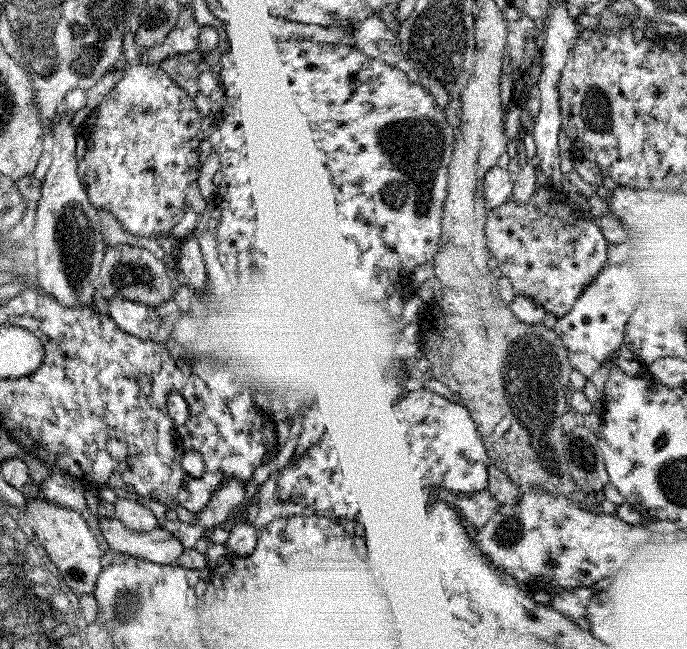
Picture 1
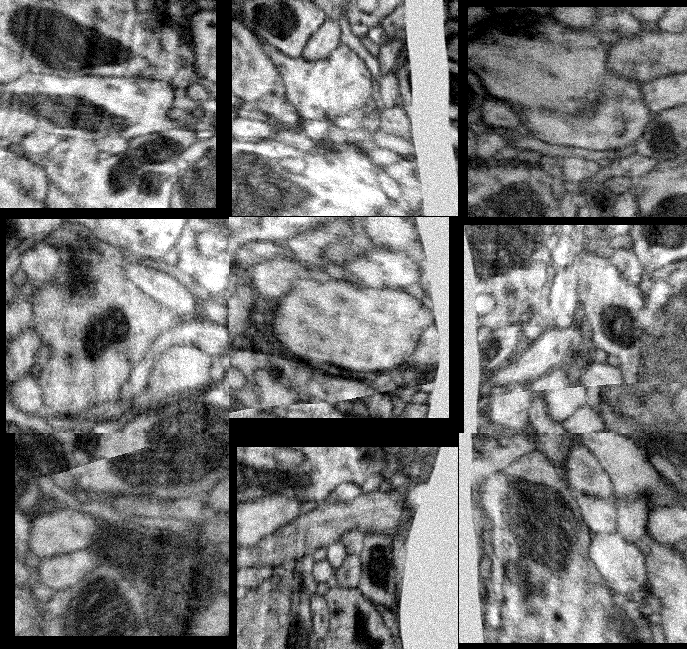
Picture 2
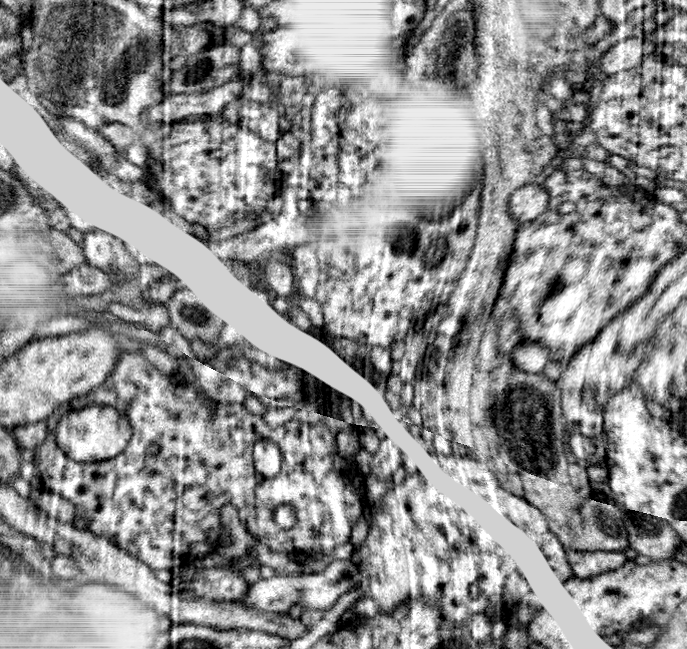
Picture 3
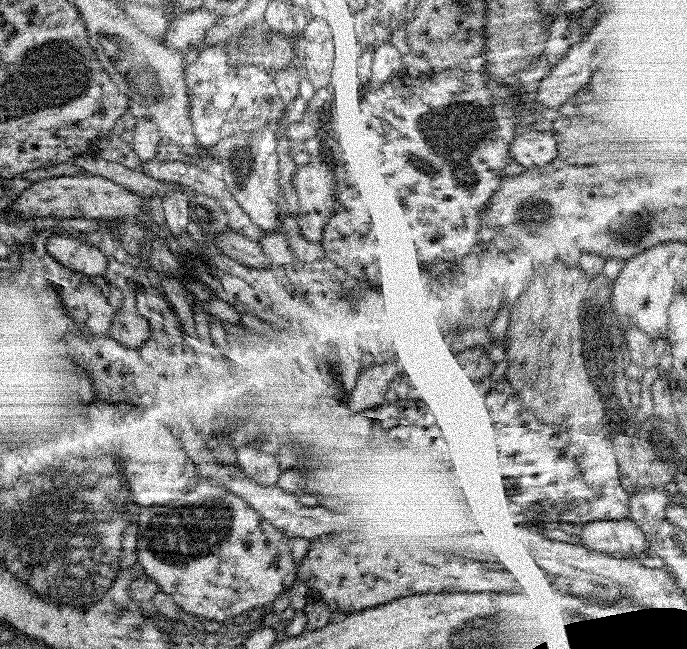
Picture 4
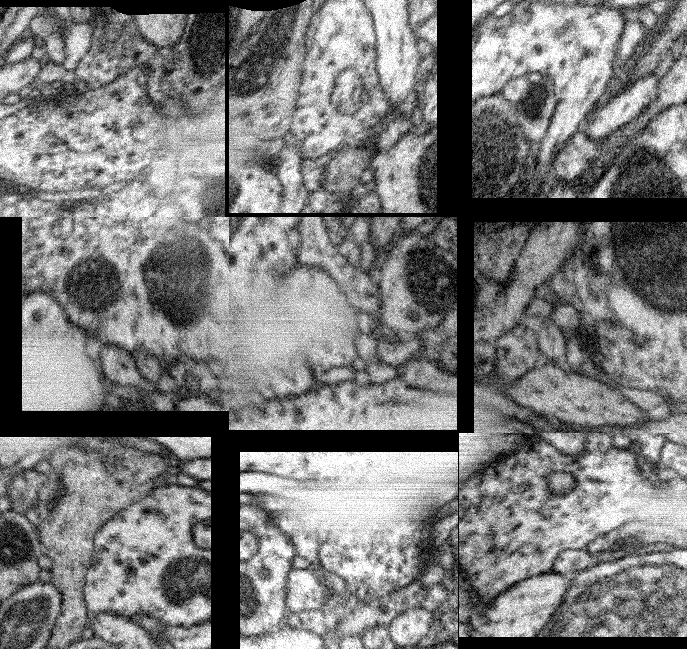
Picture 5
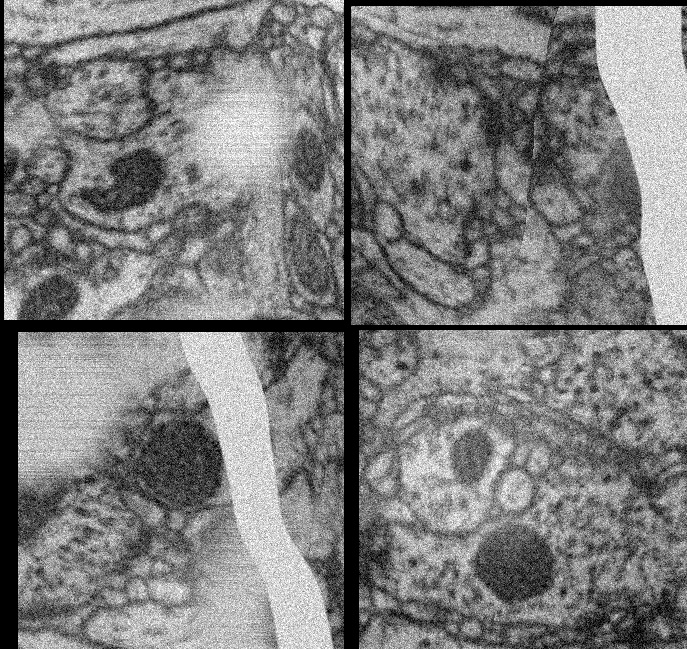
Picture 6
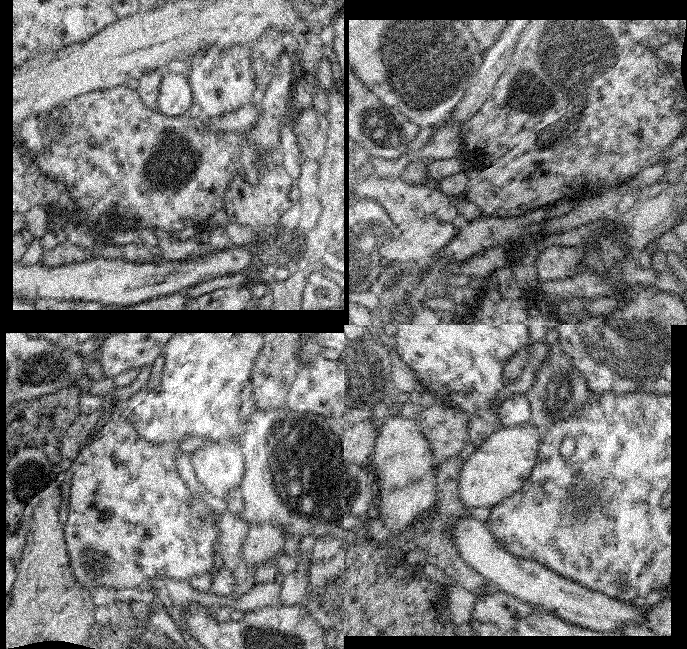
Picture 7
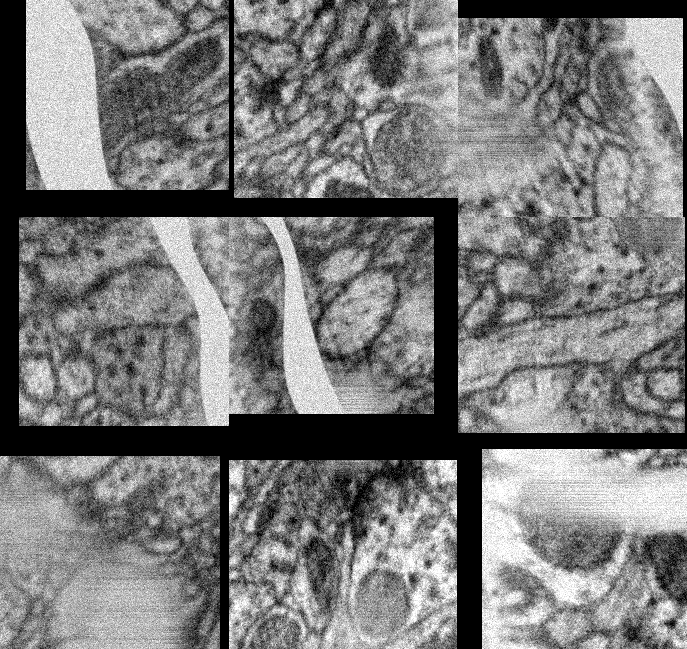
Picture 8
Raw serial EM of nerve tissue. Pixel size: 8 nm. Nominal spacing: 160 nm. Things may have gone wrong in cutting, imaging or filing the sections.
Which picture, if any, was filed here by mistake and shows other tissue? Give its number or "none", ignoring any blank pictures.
2

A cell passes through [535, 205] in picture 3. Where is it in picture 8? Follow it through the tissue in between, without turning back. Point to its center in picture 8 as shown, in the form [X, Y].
[664, 384]

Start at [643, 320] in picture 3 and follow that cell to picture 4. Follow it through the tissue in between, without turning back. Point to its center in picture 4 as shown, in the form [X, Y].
[642, 295]

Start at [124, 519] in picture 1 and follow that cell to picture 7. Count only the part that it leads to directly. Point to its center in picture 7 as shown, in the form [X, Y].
[357, 443]

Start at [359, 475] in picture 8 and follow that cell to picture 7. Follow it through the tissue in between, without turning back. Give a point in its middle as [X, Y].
[34, 370]

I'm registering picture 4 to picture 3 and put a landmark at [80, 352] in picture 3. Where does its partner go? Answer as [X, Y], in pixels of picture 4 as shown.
[71, 195]

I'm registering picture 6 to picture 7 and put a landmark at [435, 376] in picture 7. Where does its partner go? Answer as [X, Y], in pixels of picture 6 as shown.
[461, 192]

